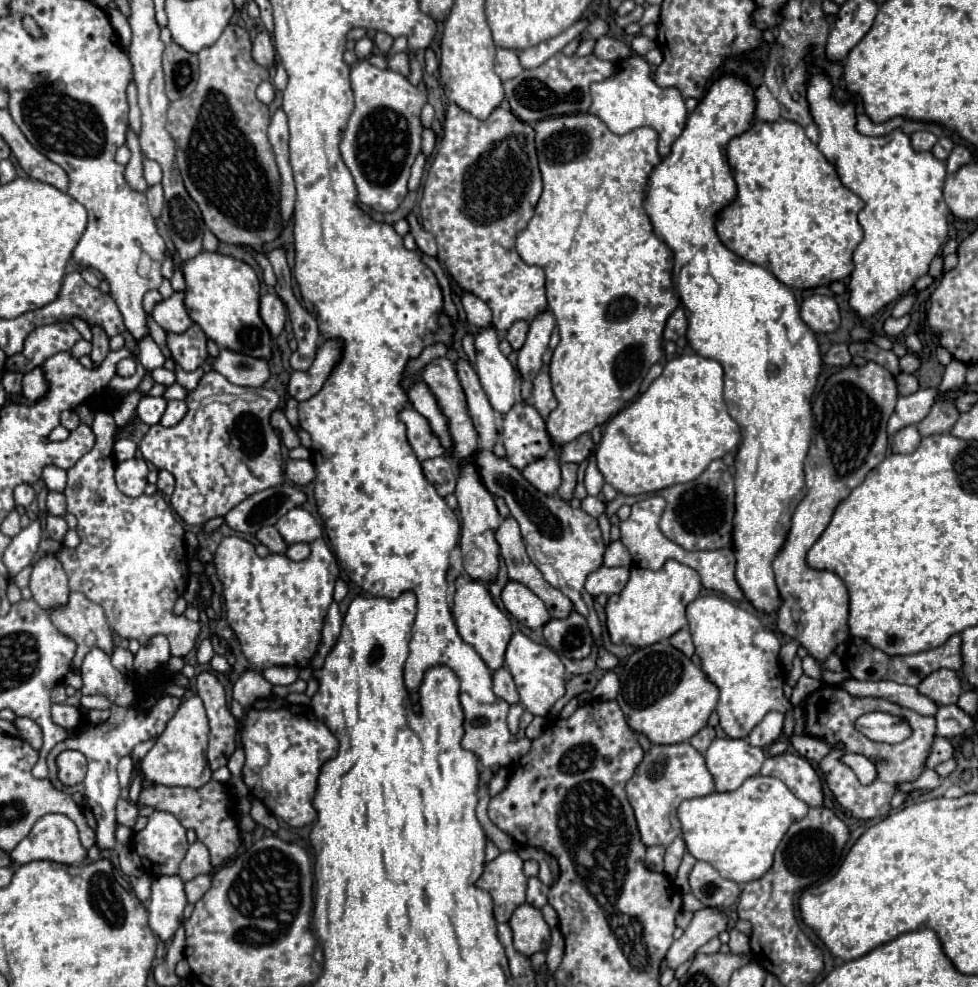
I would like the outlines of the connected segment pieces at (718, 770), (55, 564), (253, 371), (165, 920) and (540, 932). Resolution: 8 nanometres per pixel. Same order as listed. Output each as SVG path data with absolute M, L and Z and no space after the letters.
M714 739L706 751L706 765L714 777L716 791L734 791L748 777L760 773L764 763L764 751L752 747L746 739Z
M46 555L38 563L34 563L30 591L34 595L34 601L46 611L68 603L68 577L54 555Z
M220 349L218 357L212 359L212 369L240 387L262 387L270 377L266 359L254 359L230 349Z
M178 875L172 877L154 877L152 879L152 897L148 901L148 923L150 929L162 939L168 941L174 937L176 929L182 925L184 907L186 907L184 883Z
M528 903L520 905L510 919L510 927L514 933L514 947L522 955L530 957L538 951L548 951L550 927L536 907Z

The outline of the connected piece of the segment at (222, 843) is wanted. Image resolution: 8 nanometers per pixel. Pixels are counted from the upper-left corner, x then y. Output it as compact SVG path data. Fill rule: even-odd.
M214 779L200 789L162 787L162 785L142 789L136 807L154 807L158 811L168 811L182 823L182 827L194 829L198 835L198 841L202 841L208 847L214 867L218 867L226 859L230 859L236 853L236 849L240 847L240 829L238 829L238 823L234 817L234 803L230 801L226 787Z

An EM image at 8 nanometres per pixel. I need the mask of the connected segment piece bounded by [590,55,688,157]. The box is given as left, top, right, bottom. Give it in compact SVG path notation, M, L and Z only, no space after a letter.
M632 55L616 63L616 73L612 77L592 85L590 113L600 117L608 125L608 129L616 135L626 135L632 129L638 129L642 125L656 129L660 135L660 141L658 141L660 157L666 157L670 153L670 147L680 137L688 117L680 91L676 87L668 87L668 89L658 87L652 79L650 65L640 55Z

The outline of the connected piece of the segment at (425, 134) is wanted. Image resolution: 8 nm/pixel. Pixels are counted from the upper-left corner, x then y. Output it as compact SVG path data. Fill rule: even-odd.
M423 129L422 132L422 151L429 158L436 145L436 134L432 129Z

